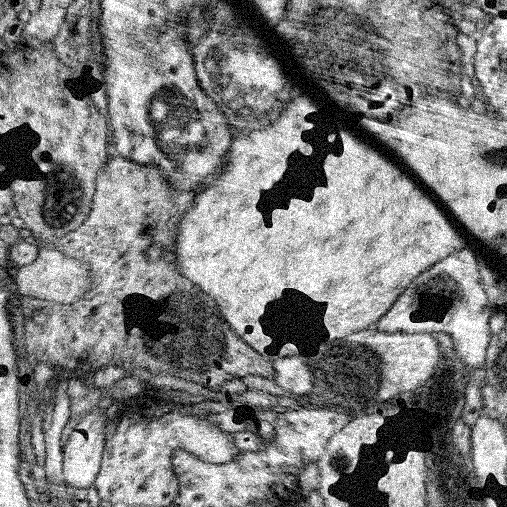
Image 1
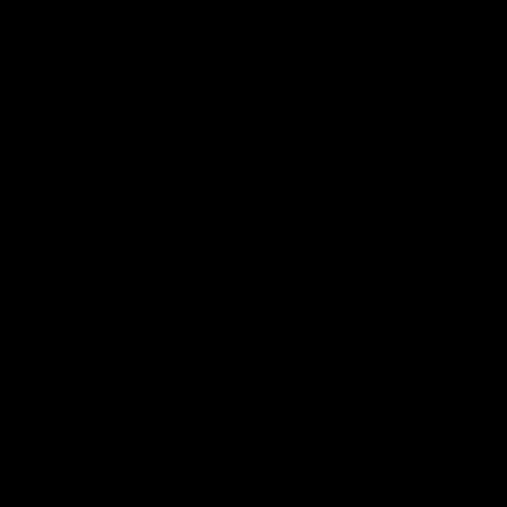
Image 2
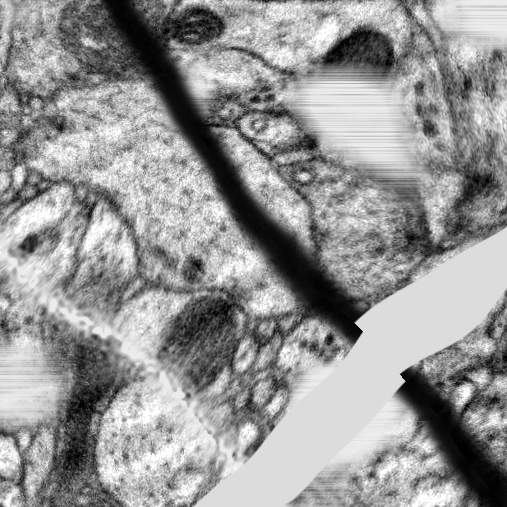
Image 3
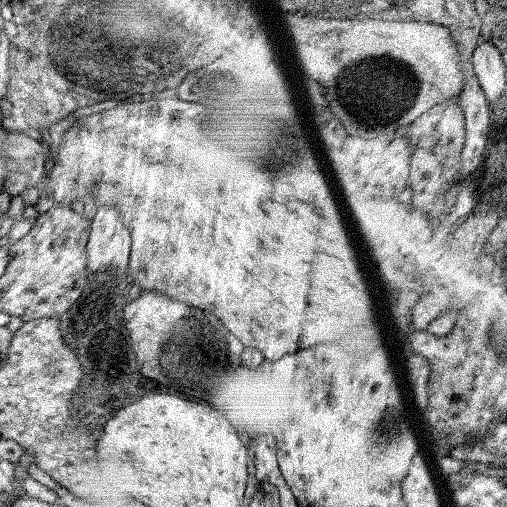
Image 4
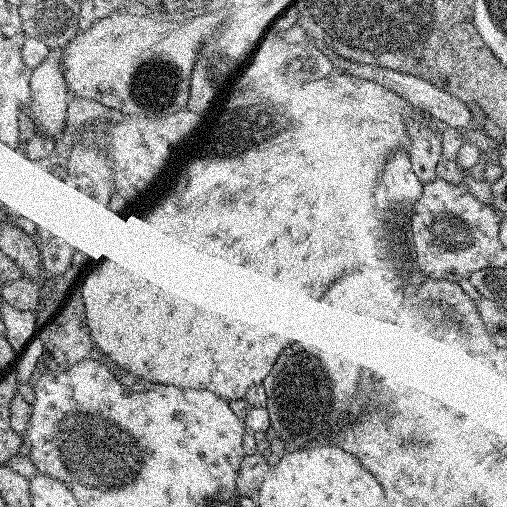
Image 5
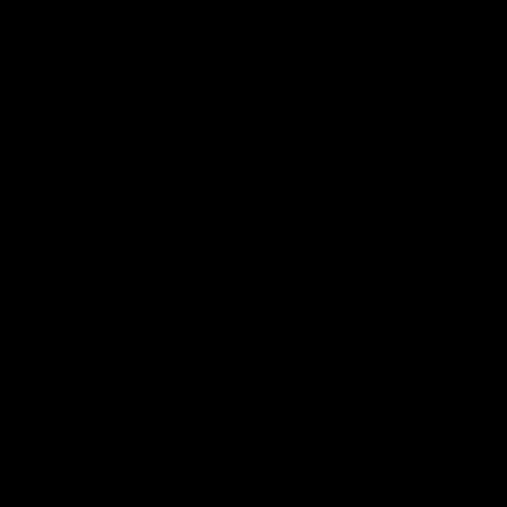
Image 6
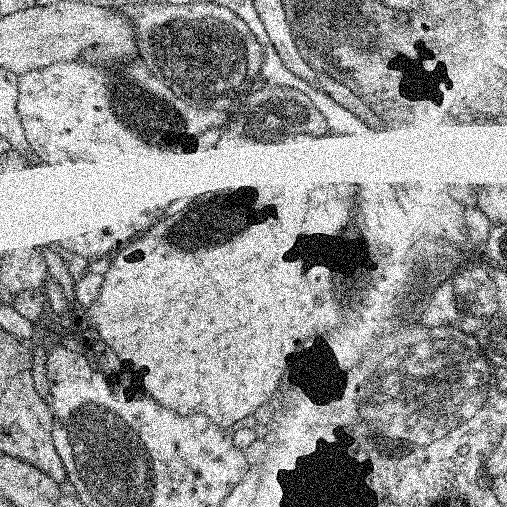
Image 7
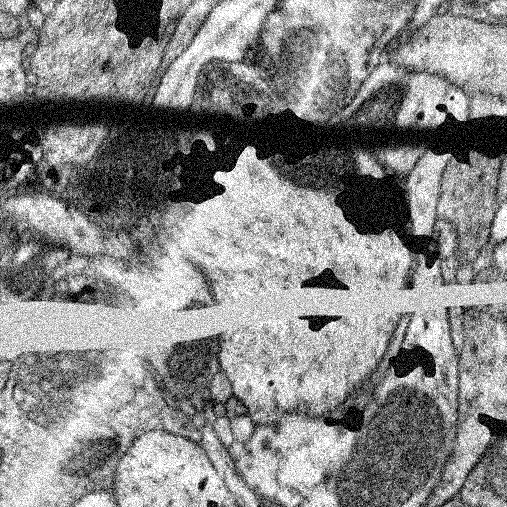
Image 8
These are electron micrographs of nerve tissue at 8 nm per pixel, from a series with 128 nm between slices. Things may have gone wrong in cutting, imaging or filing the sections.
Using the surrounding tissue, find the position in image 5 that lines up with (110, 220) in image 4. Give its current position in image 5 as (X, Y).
(405, 190)

